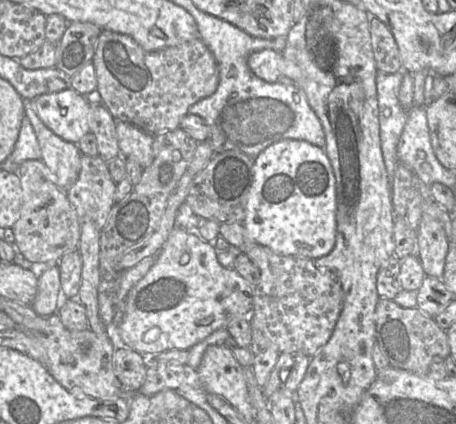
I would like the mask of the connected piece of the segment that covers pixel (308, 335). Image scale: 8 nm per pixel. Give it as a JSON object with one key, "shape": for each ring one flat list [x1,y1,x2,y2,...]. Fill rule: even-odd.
{"shape":[[234,222,221,224,219,228,219,235,231,245,239,248,241,252,246,254,260,270,260,281,256,286,253,287,252,324,255,325,272,343,277,346,280,353,301,353,309,357,313,357,329,341,343,308,344,293,338,276,329,269,317,269,315,267,314,260,312,259,277,254,268,247,256,243,248,237,242,223]]}

